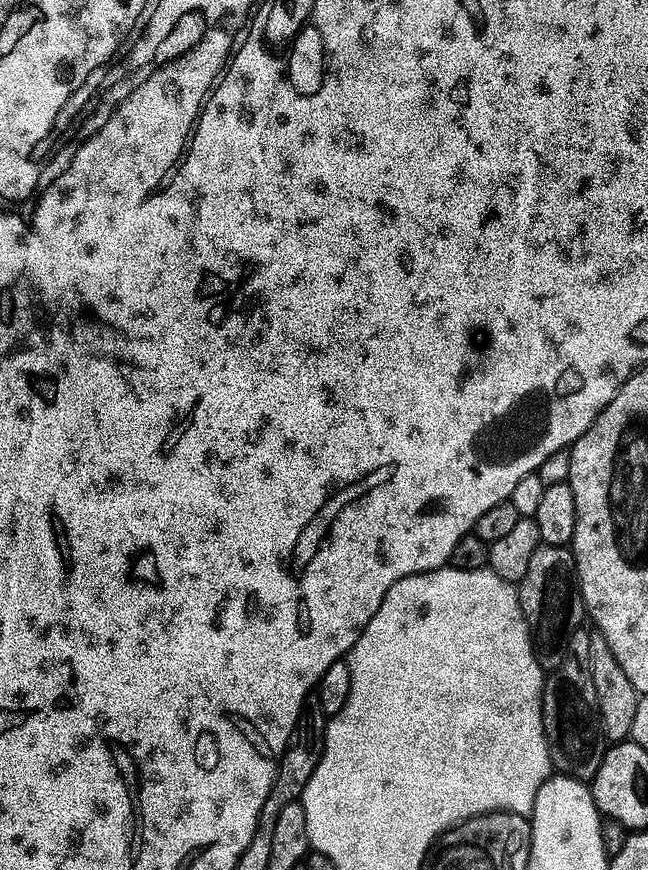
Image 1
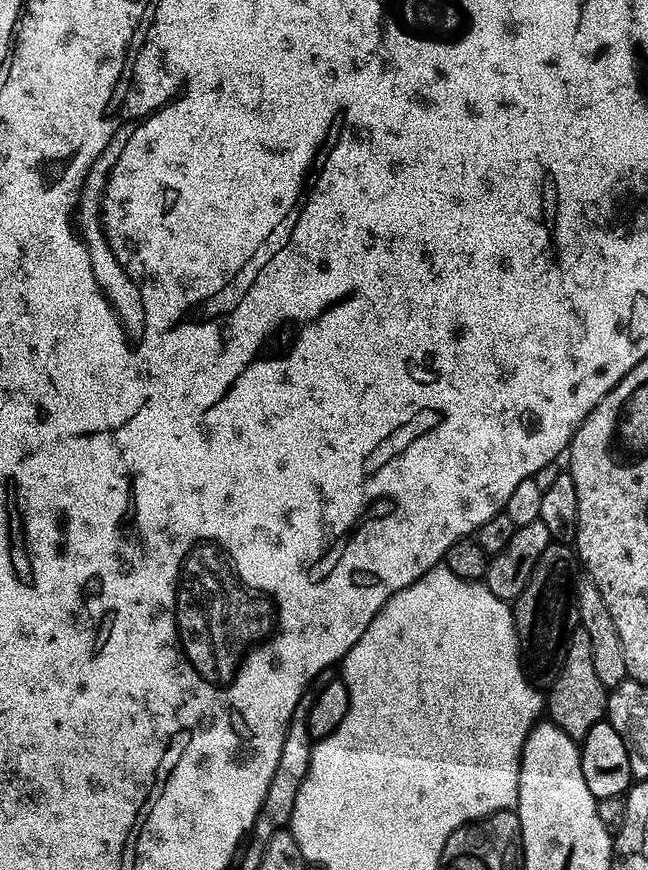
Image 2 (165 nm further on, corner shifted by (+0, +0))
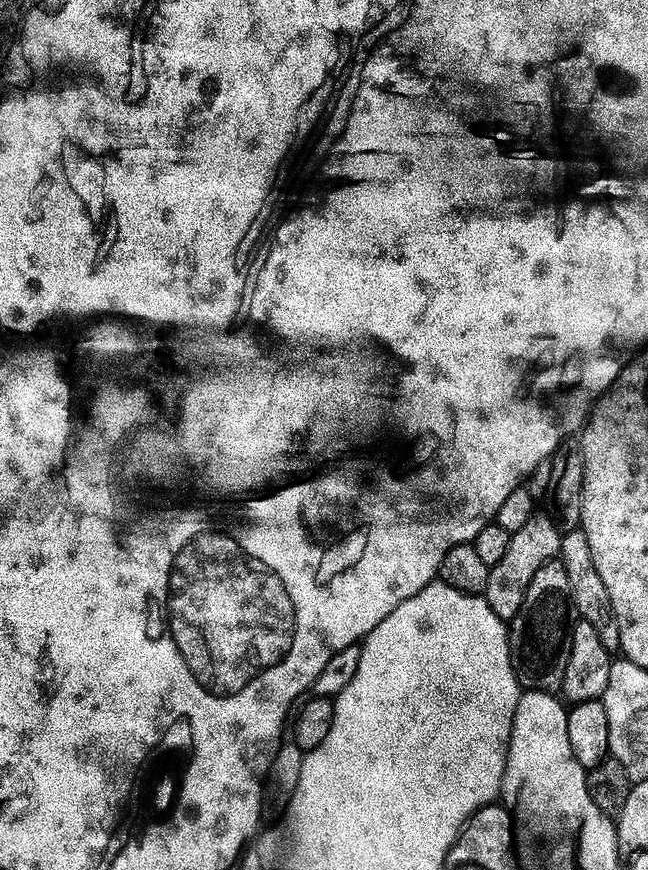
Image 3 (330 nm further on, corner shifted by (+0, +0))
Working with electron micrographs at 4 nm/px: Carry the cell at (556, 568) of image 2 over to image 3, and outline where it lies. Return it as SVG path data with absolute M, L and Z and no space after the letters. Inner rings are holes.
M560 559L546 562L538 570L530 590L526 590L526 602L522 610L510 621L508 641L512 647L512 665L521 689L530 692L560 692L562 678L566 678L566 662L570 662L570 642L574 609L570 594L570 578Z

